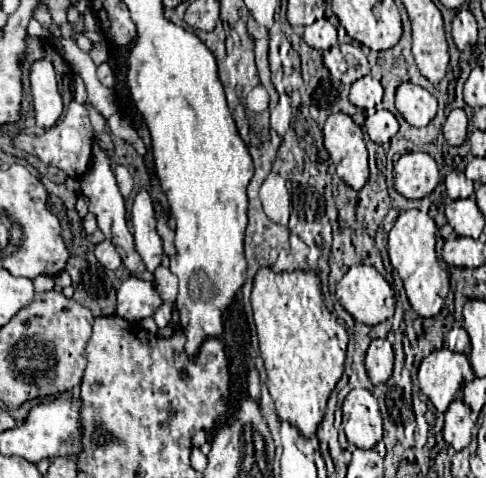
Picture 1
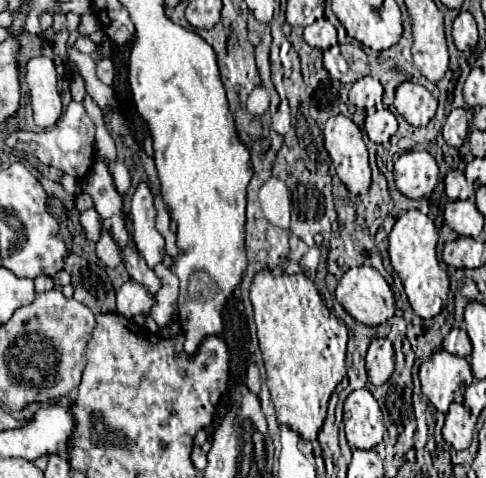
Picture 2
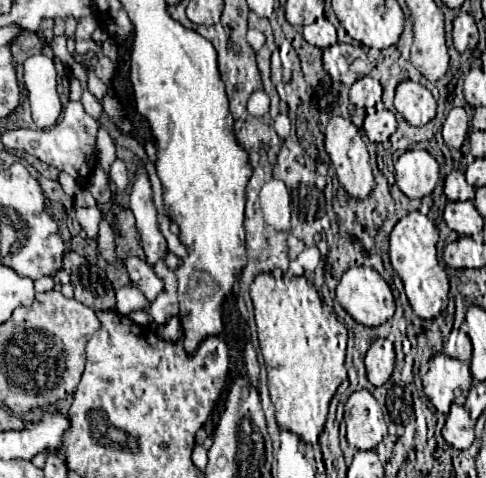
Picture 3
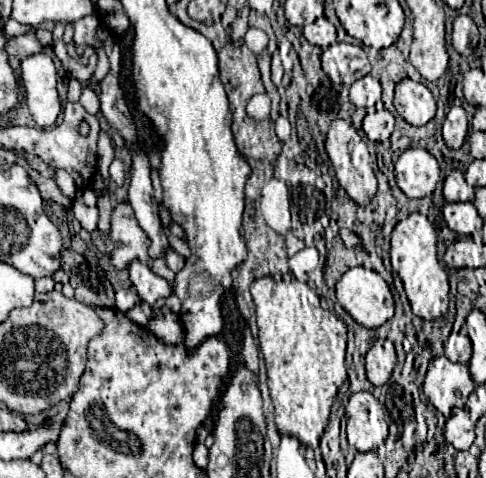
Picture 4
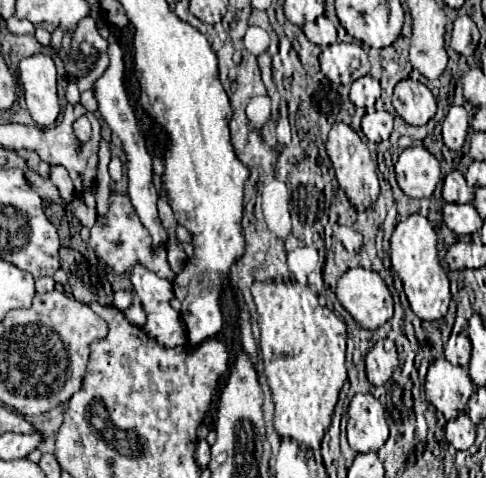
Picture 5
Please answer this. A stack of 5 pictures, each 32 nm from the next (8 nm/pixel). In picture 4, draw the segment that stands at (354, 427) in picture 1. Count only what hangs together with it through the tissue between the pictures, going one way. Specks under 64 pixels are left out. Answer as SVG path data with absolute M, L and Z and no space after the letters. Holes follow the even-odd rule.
M356 392L346 404L348 444L358 452L376 450L388 436L384 406L370 392Z

